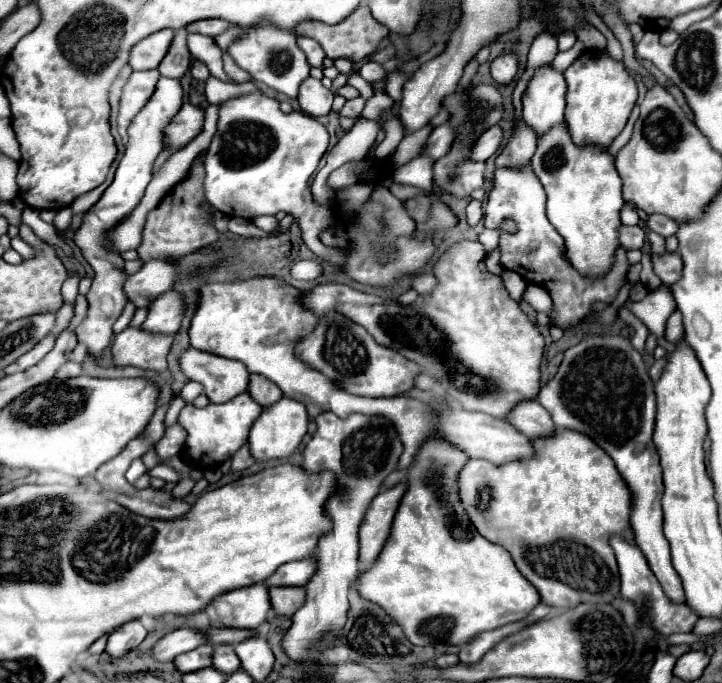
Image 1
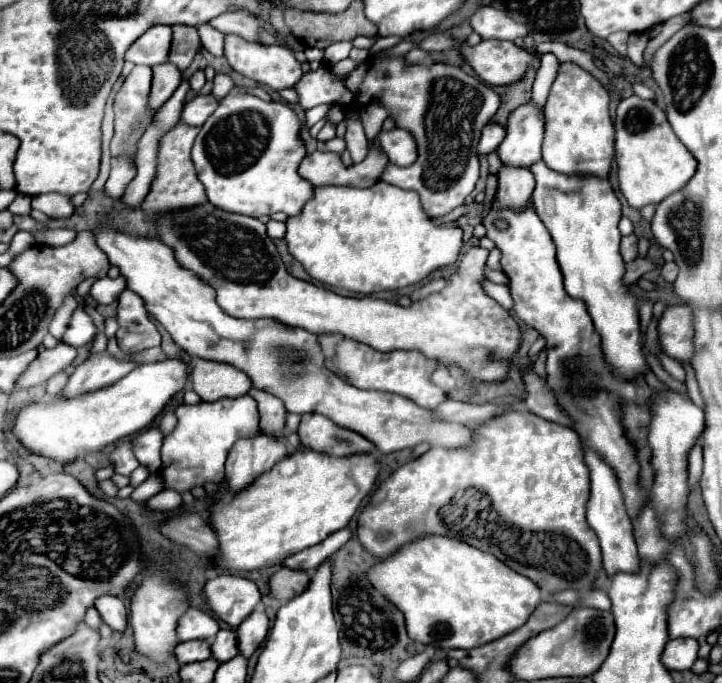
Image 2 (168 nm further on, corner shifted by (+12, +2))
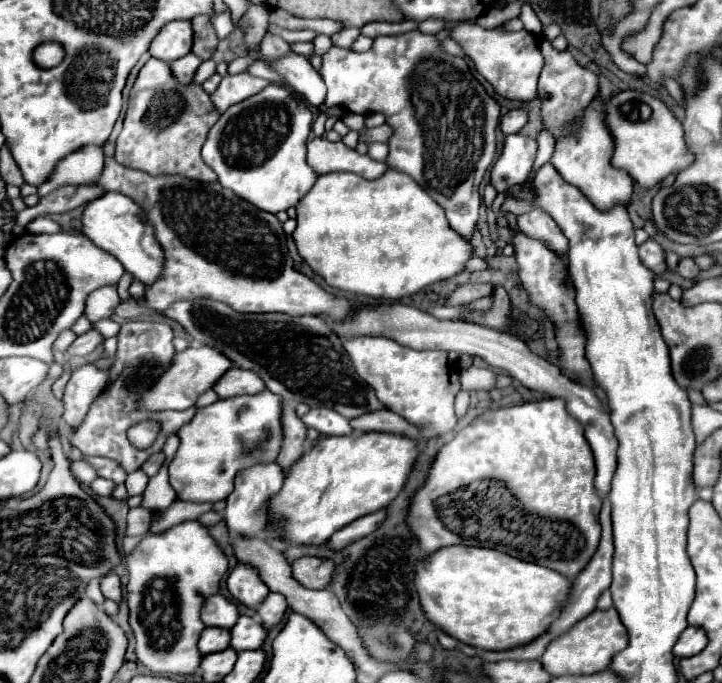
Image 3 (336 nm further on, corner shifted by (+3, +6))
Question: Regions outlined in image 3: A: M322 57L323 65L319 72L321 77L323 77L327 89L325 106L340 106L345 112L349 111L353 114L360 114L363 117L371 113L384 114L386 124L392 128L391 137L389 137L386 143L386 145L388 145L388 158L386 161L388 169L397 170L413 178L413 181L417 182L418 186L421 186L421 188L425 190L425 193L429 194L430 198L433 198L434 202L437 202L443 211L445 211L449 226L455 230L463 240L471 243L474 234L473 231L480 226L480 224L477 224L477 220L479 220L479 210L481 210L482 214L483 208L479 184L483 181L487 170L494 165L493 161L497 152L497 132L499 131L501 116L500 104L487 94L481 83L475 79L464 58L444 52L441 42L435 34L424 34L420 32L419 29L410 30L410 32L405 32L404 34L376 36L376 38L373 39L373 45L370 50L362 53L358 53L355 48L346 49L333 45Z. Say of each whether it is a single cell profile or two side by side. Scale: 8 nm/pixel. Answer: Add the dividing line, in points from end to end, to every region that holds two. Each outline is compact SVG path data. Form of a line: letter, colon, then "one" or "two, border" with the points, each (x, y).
A: one

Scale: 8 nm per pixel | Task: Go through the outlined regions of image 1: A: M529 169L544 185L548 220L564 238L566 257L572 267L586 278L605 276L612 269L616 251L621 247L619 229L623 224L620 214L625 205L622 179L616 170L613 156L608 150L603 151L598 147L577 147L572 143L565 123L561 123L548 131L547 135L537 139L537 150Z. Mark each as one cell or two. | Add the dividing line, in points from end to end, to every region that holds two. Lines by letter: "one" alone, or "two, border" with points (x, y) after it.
A: one

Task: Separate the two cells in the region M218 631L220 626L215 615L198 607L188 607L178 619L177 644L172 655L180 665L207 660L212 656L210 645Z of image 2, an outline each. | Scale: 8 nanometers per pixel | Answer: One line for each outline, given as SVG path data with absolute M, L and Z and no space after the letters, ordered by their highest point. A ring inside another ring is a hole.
M188 607L186 613L178 619L176 639L177 643L189 640L212 642L218 631L220 631L220 626L215 615L198 607Z
M189 640L179 642L174 646L172 655L180 665L190 664L191 662L202 662L212 656L209 640Z

